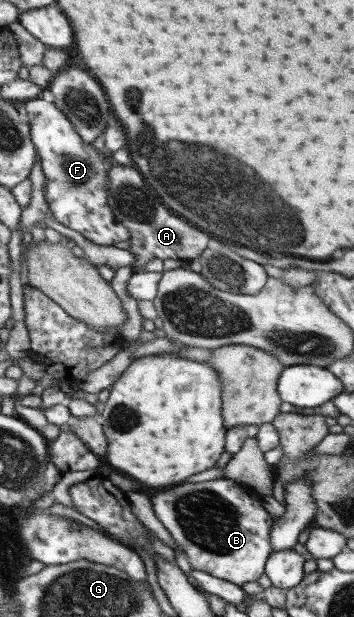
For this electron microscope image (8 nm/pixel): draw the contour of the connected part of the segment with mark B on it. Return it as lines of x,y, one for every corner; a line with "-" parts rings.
221,478
198,484
184,484
170,492
162,492
152,499
152,504
157,519
169,531
177,547
187,555
192,568
243,587
247,582
260,580
274,553
270,536
273,536
273,526
280,518
274,517
274,514
264,508
264,500
266,494
258,493
234,480

